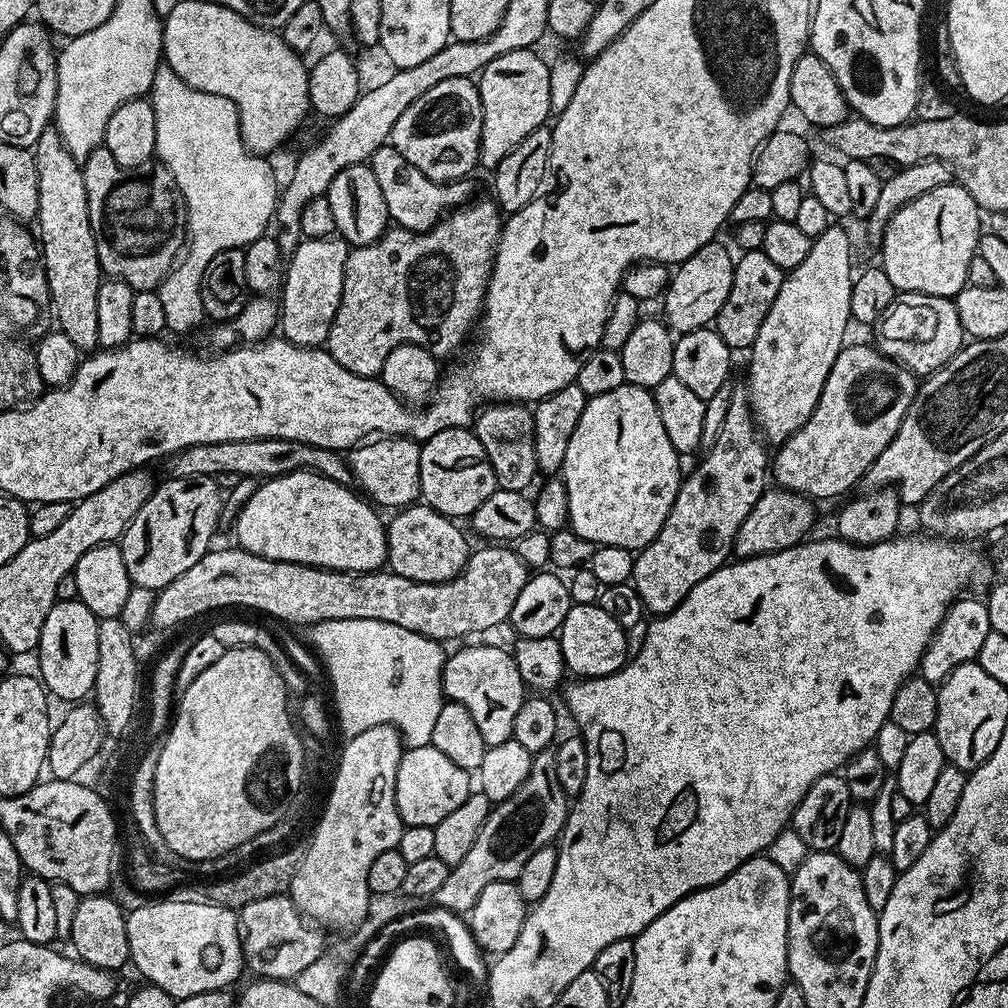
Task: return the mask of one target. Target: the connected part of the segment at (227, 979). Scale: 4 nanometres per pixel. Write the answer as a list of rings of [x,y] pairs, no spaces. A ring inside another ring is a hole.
[[[156,898],[153,902],[146,902],[142,906],[138,906],[138,910],[127,913],[126,916],[126,934],[130,942],[130,964],[131,967],[136,967],[145,977],[147,983],[158,986],[162,990],[166,990],[166,994],[170,994],[175,1001],[182,998],[190,998],[194,994],[206,994],[207,992],[219,992],[221,990],[231,989],[232,983],[240,976],[240,971],[244,968],[244,952],[246,956],[246,944],[240,941],[240,928],[242,929],[241,921],[238,919],[238,912],[235,908],[226,908],[222,904],[214,904],[205,902],[203,899],[197,898],[194,900],[186,900],[177,898],[177,900],[168,900],[172,898]]]

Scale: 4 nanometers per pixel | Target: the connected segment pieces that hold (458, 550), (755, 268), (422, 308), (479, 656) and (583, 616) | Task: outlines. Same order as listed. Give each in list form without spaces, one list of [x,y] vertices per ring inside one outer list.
[[[417,502],[407,510],[401,511],[391,521],[387,521],[388,530],[388,563],[387,567],[397,572],[402,578],[410,578],[414,582],[430,582],[431,584],[445,584],[460,575],[468,565],[470,547],[468,540],[455,528],[453,521],[447,516],[441,516],[439,512],[432,511],[423,503]]]
[[[762,250],[744,252],[741,257],[741,260],[735,261],[732,270],[730,294],[726,294],[726,302],[722,302],[714,321],[714,331],[733,350],[751,349],[758,326],[762,326],[762,318],[766,318],[774,298],[778,298],[778,290],[786,275],[785,269],[774,266],[774,262],[770,262]]]
[[[487,199],[478,201],[476,208],[453,211],[431,232],[404,234],[401,240],[384,238],[349,251],[342,298],[326,345],[346,370],[376,378],[394,346],[432,346],[436,340],[435,355],[443,358],[463,342],[468,327],[481,315],[482,293],[502,227],[501,209],[495,199]]]
[[[476,644],[473,648],[462,648],[452,656],[449,655],[444,662],[444,695],[449,701],[466,706],[470,710],[478,731],[482,734],[485,745],[493,748],[513,739],[516,731],[516,720],[526,699],[526,685],[522,674],[518,674],[513,653],[503,652],[492,644]]]
[[[573,603],[558,633],[565,669],[569,673],[577,672],[575,675],[580,678],[612,676],[615,672],[619,672],[630,659],[628,636],[629,633],[623,626],[606,610],[600,608],[599,603]]]

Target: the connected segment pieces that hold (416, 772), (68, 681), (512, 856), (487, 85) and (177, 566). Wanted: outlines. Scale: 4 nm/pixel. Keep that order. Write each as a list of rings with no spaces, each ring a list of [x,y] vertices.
[[[434,745],[408,748],[398,766],[396,779],[396,805],[407,826],[430,826],[435,828],[448,814],[458,810],[462,802],[474,791],[474,780],[469,769],[458,766],[442,750]]]
[[[79,598],[75,600],[57,600],[46,614],[42,634],[38,641],[40,652],[40,672],[44,686],[51,695],[60,700],[80,702],[84,696],[96,687],[98,670],[98,618]]]
[[[548,750],[535,753],[532,758],[532,772],[526,778],[524,785],[516,792],[513,799],[503,800],[501,804],[495,805],[489,811],[482,830],[478,832],[477,838],[470,846],[469,853],[462,858],[461,862],[449,869],[446,880],[442,882],[441,886],[438,886],[438,890],[434,890],[434,894],[430,897],[433,905],[448,909],[459,916],[471,912],[478,896],[482,894],[486,886],[496,881],[515,881],[519,879],[522,866],[526,864],[527,858],[530,858],[535,850],[553,843],[563,833],[564,822],[567,820],[570,811],[570,804],[556,784],[555,775],[555,755]]]
[[[532,48],[510,50],[494,58],[478,76],[478,87],[482,98],[482,142],[480,143],[481,169],[494,170],[522,138],[530,138],[534,130],[549,123],[550,74],[548,64],[535,56]]]
[[[178,476],[168,478],[164,485],[157,487],[148,501],[134,514],[128,523],[128,529],[118,541],[122,562],[126,562],[128,577],[137,589],[153,588],[159,590],[168,587],[171,580],[177,580],[190,566],[205,556],[213,547],[212,535],[216,532],[216,523],[220,520],[220,511],[224,500],[220,497],[220,484],[216,476]]]

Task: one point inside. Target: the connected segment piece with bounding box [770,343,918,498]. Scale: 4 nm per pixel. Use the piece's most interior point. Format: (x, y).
(867, 395)

